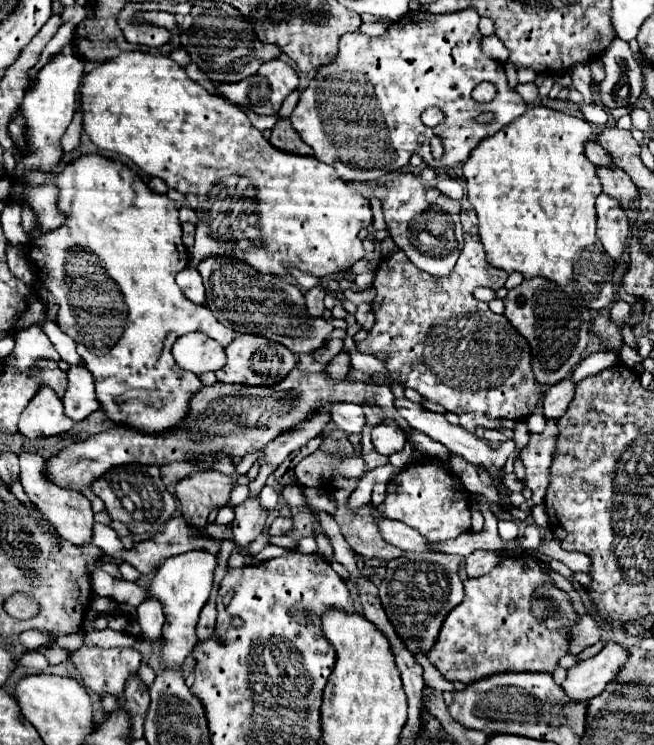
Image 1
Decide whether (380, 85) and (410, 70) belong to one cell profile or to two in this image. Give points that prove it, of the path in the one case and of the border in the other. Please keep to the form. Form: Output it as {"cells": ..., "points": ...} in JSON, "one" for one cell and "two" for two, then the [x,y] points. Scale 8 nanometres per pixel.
{"cells":"one","points":[[389,69]]}

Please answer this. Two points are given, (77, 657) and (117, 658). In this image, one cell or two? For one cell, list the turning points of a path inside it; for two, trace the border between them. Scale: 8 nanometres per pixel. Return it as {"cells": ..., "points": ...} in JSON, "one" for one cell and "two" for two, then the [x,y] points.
{"cells":"one","points":[[111,654]]}

